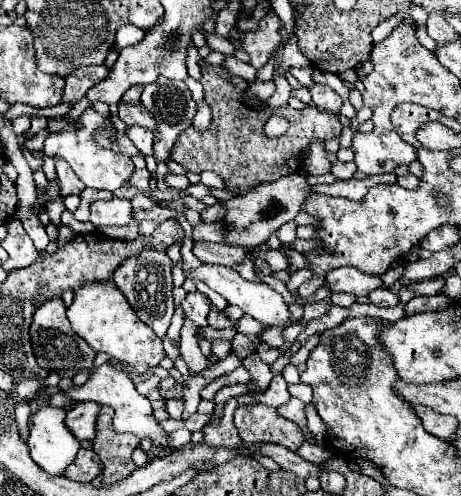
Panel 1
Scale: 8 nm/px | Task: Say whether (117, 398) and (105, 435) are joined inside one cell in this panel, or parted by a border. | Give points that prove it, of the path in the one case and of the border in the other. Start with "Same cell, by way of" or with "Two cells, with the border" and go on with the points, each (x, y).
Two cells, with the border (104, 406), (113, 408), (113, 413), (115, 413), (113, 425), (114, 430), (116, 432), (131, 433), (131, 435), (136, 435), (141, 440)

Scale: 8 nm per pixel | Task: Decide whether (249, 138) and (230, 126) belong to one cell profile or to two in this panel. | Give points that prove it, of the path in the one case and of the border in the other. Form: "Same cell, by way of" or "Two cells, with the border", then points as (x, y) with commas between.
Same cell, by way of (239, 134)

